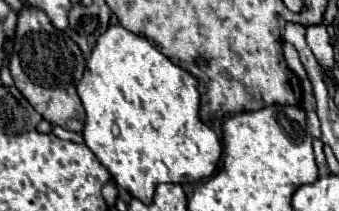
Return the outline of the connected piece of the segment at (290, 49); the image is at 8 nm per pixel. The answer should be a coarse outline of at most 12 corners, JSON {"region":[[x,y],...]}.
{"region":[[283,46],[287,66],[303,80],[307,72],[295,46]]}

